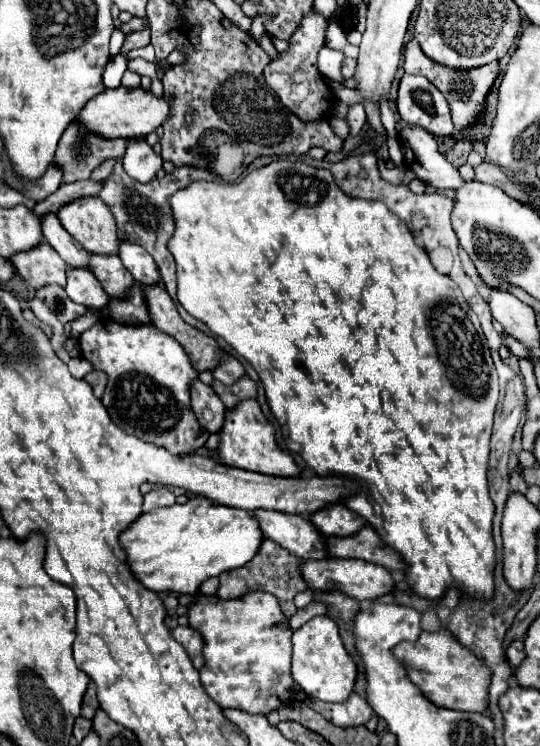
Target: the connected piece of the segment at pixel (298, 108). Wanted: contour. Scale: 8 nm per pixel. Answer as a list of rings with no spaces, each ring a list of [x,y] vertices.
[[[311,10],[309,16],[305,16],[305,22],[301,22],[301,28],[297,28],[297,32],[293,34],[293,40],[289,40],[289,50],[279,54],[265,68],[265,82],[279,96],[283,106],[287,106],[295,116],[305,122],[329,118],[329,104],[333,104],[335,100],[329,86],[323,82],[321,72],[317,70],[317,52],[325,44],[325,26],[327,18]]]

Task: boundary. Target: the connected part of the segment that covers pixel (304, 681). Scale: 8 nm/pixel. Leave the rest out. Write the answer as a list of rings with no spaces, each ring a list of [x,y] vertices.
[[[315,616],[299,630],[293,632],[293,666],[295,682],[305,690],[307,696],[325,702],[343,702],[349,698],[357,678],[357,666],[351,654],[345,650],[339,636],[339,626],[329,616]]]

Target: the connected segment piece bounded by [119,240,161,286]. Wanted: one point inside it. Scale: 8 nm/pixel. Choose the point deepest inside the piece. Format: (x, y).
(137, 261)

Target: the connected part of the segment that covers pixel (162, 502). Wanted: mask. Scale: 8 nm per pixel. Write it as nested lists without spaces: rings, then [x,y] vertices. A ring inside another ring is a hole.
[[[155,488],[149,494],[143,496],[143,512],[151,512],[161,506],[173,506],[175,504],[175,494],[169,488]]]

